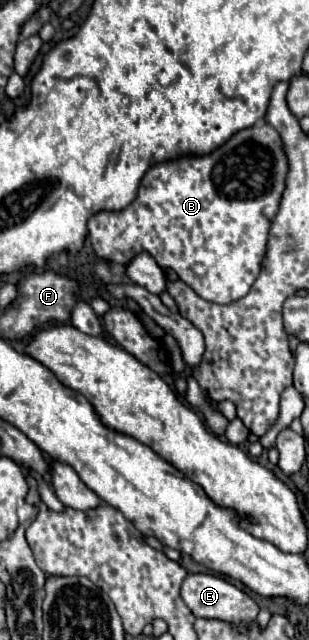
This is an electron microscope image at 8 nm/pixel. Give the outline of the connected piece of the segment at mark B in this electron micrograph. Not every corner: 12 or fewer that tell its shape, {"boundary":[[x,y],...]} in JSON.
{"boundary":[[267,122],[153,164],[89,218],[99,258],[149,252],[201,298],[261,272],[289,162]]}

